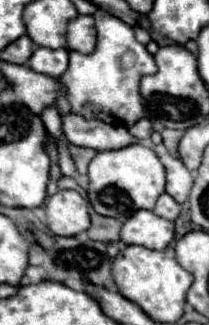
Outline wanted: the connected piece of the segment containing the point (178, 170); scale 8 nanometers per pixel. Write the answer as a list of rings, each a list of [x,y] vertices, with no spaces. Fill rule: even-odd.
[[[153,145],[155,153],[159,155],[161,163],[165,165],[167,169],[167,193],[179,203],[183,205],[191,193],[191,187],[193,187],[193,175],[183,167],[181,159],[177,157],[171,157],[167,153],[167,149],[163,145]]]

